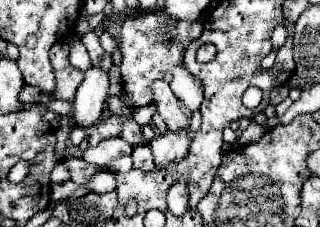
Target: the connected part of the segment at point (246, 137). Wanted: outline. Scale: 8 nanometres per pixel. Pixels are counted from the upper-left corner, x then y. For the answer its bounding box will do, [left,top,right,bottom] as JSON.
[237,121,267,145]

